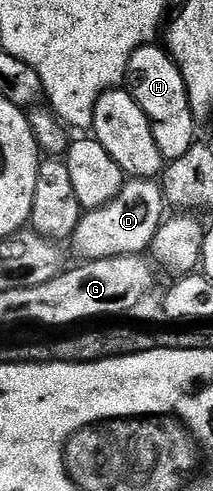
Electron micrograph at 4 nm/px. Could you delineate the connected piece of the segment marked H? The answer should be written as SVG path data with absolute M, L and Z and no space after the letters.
M146 42L131 54L127 73L127 88L132 92L135 102L147 114L153 127L155 142L164 154L166 161L177 160L191 150L195 143L193 129L195 123L188 100L188 90L183 74L176 61L164 47L156 48L156 43Z

